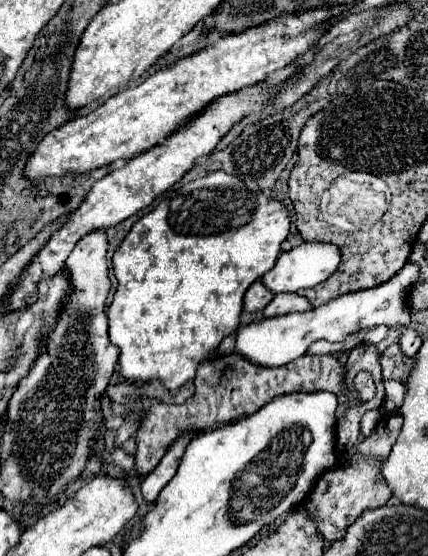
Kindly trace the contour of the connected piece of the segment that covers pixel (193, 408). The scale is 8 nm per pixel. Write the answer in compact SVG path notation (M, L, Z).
M226 354L226 356L210 358L202 362L196 372L196 378L194 378L196 394L192 398L188 398L180 406L155 403L148 409L146 416L140 420L140 427L136 432L134 466L138 468L140 478L146 478L154 470L154 466L158 466L168 446L172 446L178 436L182 436L184 432L204 432L206 428L216 426L218 414L220 414L220 424L232 422L234 418L238 420L238 418L254 414L272 398L282 396L282 394L292 394L292 392L326 390L326 392L340 396L340 394L346 394L344 380L346 380L346 364L342 364L340 358L334 354L326 354L326 356L304 354L296 358L294 362L280 366L280 368L254 364L240 354Z

